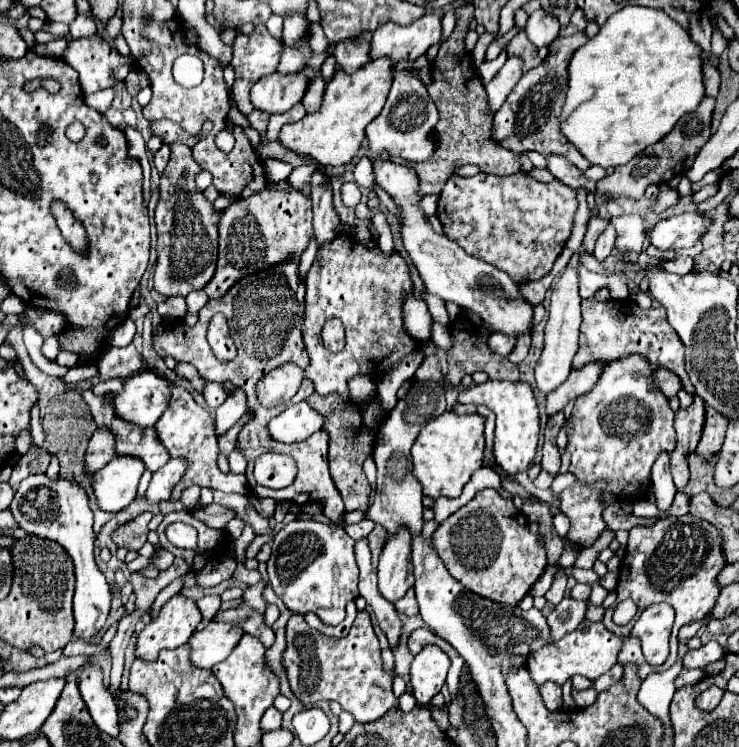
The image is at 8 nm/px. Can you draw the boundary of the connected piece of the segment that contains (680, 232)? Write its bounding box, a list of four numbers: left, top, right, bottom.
[649,214,709,250]

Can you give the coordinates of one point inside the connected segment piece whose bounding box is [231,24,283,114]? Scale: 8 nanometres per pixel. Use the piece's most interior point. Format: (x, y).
(254, 56)

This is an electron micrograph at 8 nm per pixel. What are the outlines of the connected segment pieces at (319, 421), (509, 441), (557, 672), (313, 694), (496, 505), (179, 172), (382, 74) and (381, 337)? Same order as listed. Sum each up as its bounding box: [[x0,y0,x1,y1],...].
[[269,400,323,444],[457,380,539,474],[527,620,623,688],[281,612,397,722],[433,488,547,606],[155,142,219,296],[279,58,393,166],[303,236,419,400]]

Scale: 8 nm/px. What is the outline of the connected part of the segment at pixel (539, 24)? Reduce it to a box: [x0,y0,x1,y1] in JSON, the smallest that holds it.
[525,10,559,48]

